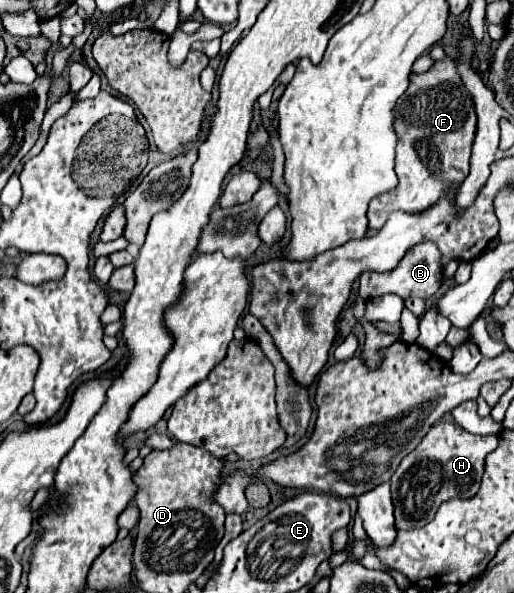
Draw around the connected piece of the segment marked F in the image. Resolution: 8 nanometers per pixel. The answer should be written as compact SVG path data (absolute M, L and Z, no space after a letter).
M453 58L435 62L425 74L413 74L409 92L399 102L399 184L369 202L367 218L371 230L381 230L393 210L419 212L433 206L451 182L463 182L469 174L471 146L477 130L473 98L461 82Z

